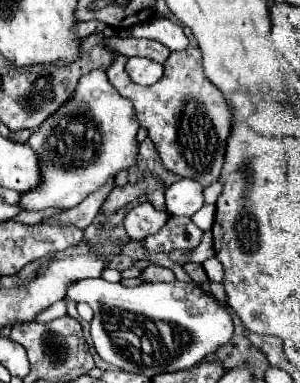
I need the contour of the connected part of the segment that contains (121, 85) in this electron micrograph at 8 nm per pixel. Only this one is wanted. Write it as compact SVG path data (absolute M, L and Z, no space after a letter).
M187 47L183 51L173 51L163 63L165 73L155 85L137 85L131 83L131 77L125 71L128 57L115 53L111 67L107 69L109 81L123 97L129 97L135 105L137 119L141 127L149 129L149 139L155 143L163 167L171 173L177 173L187 179L195 179L203 187L209 187L219 179L227 137L233 129L233 109L229 107L225 95L217 85L213 85L201 65L201 49Z

